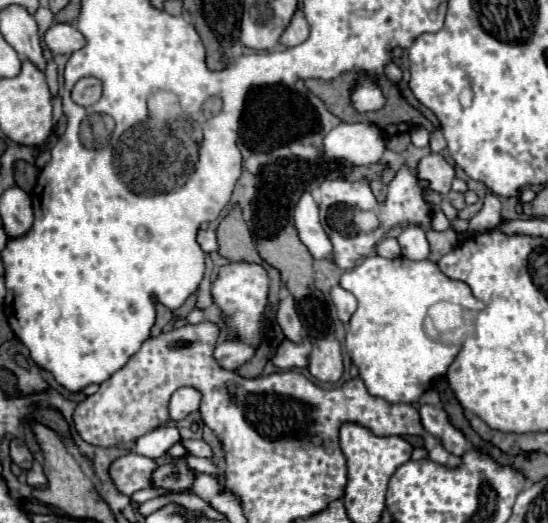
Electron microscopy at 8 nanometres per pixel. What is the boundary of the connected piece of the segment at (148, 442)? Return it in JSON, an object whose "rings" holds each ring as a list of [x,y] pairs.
{"rings":[[[160,426],[138,438],[134,452],[148,458],[162,458],[178,442],[180,442],[180,432],[176,426]]]}

